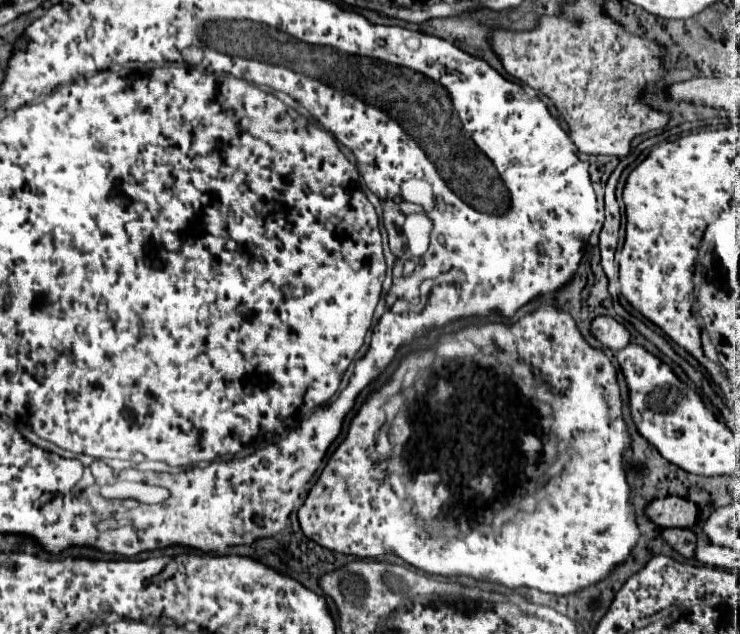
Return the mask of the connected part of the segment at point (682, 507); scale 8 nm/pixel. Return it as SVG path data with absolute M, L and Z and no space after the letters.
M665 496L649 502L645 514L659 528L691 528L697 522L697 506L677 496Z

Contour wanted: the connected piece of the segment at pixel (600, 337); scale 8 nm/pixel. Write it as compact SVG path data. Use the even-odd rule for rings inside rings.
M599 316L591 322L591 334L595 340L613 352L625 348L629 344L629 332L625 330L623 324L613 320L611 316Z

